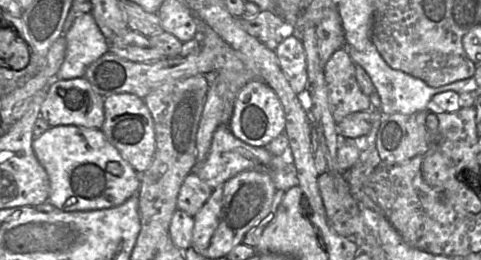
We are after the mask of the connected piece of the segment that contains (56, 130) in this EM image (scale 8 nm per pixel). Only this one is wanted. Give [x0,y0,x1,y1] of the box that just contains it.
[32,125,140,212]

